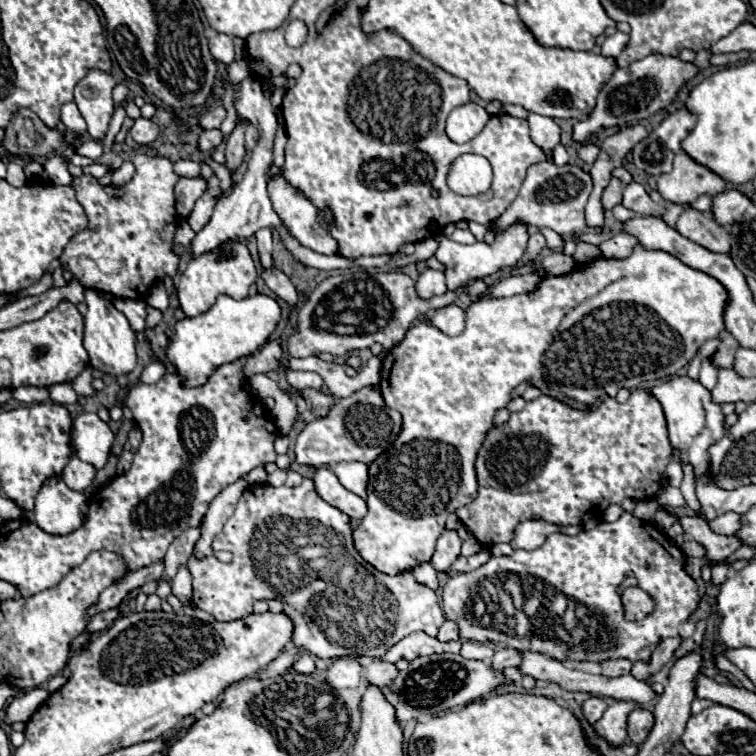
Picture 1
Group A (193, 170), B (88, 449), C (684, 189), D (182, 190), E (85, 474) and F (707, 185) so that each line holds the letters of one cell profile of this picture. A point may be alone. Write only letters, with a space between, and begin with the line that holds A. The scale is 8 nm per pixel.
A
B
C F
D
E

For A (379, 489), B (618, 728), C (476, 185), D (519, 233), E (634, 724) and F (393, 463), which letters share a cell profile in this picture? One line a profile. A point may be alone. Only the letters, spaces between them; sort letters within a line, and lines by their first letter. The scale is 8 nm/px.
A F
B
C
D
E

